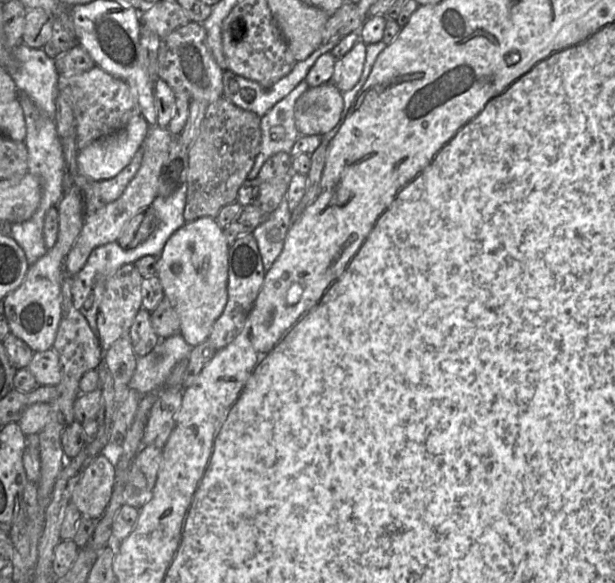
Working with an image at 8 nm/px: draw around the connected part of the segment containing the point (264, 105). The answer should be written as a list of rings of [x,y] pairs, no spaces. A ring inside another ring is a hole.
[[[322,44],[307,59],[297,62],[288,75],[269,88],[225,70],[223,71],[223,96],[237,107],[263,117],[277,102],[305,80],[310,68],[321,55],[330,52],[334,47],[335,44]]]

